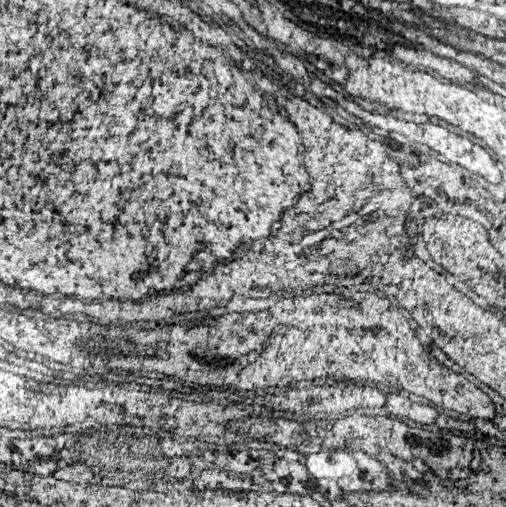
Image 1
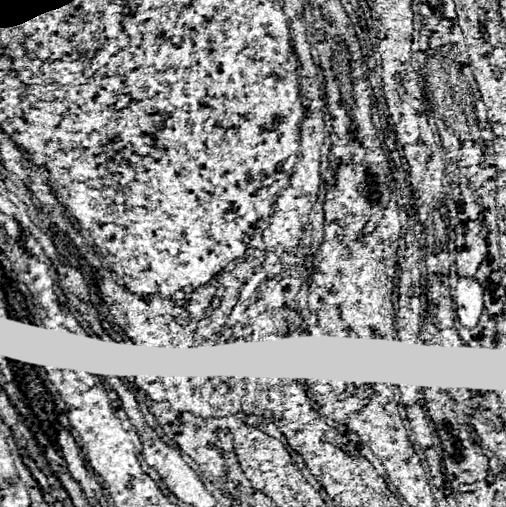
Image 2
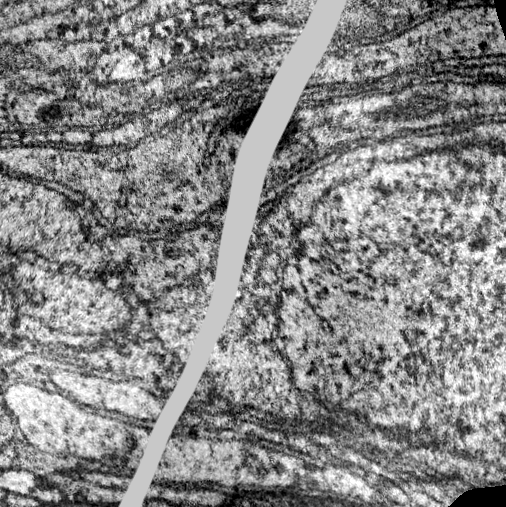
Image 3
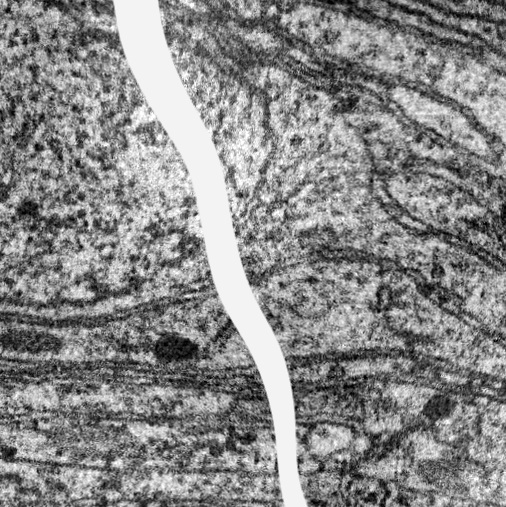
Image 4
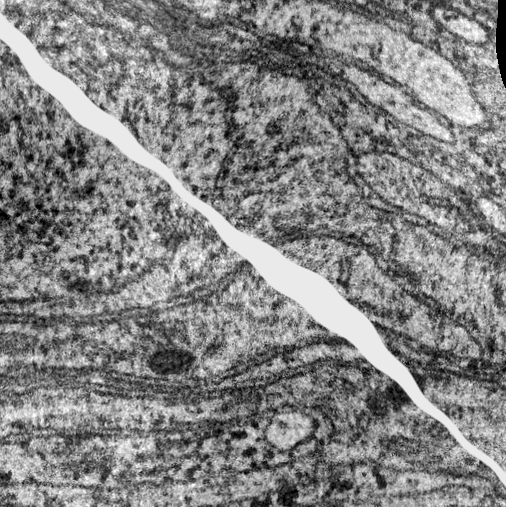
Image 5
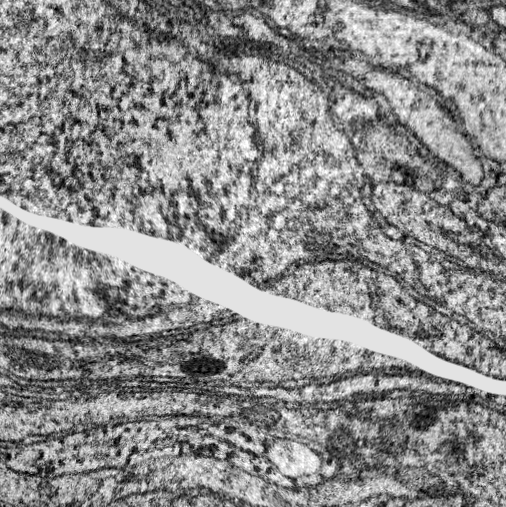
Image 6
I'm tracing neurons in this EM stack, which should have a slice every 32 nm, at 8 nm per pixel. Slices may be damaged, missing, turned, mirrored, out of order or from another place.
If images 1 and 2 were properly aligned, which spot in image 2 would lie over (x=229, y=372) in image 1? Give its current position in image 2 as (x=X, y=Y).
(x=383, y=202)

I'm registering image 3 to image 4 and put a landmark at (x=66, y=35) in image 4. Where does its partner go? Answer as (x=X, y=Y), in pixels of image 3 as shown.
(x=475, y=433)

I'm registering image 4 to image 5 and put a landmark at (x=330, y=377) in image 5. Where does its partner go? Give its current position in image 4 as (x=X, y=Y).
(x=378, y=391)

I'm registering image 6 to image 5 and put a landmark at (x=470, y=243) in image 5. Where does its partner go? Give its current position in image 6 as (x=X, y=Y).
(x=490, y=272)

